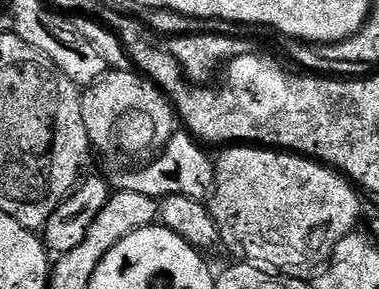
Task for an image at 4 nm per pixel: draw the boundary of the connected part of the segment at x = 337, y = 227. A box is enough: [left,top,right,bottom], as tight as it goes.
[208,146,362,270]

